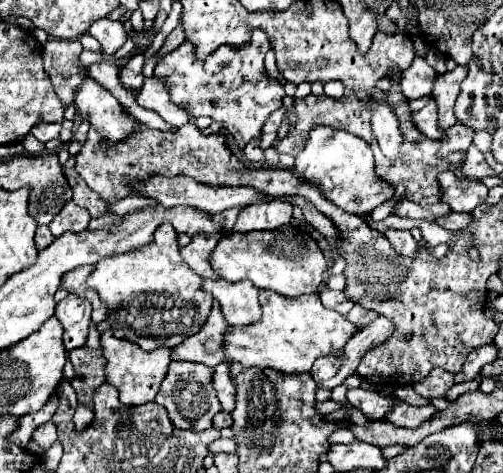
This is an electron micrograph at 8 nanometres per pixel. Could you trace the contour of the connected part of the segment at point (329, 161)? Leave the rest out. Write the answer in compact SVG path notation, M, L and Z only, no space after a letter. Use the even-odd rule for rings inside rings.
M314 127L310 131L306 147L296 157L294 173L304 181L318 185L332 203L354 215L370 213L394 195L394 189L374 173L374 155L370 145L356 135L332 127Z

